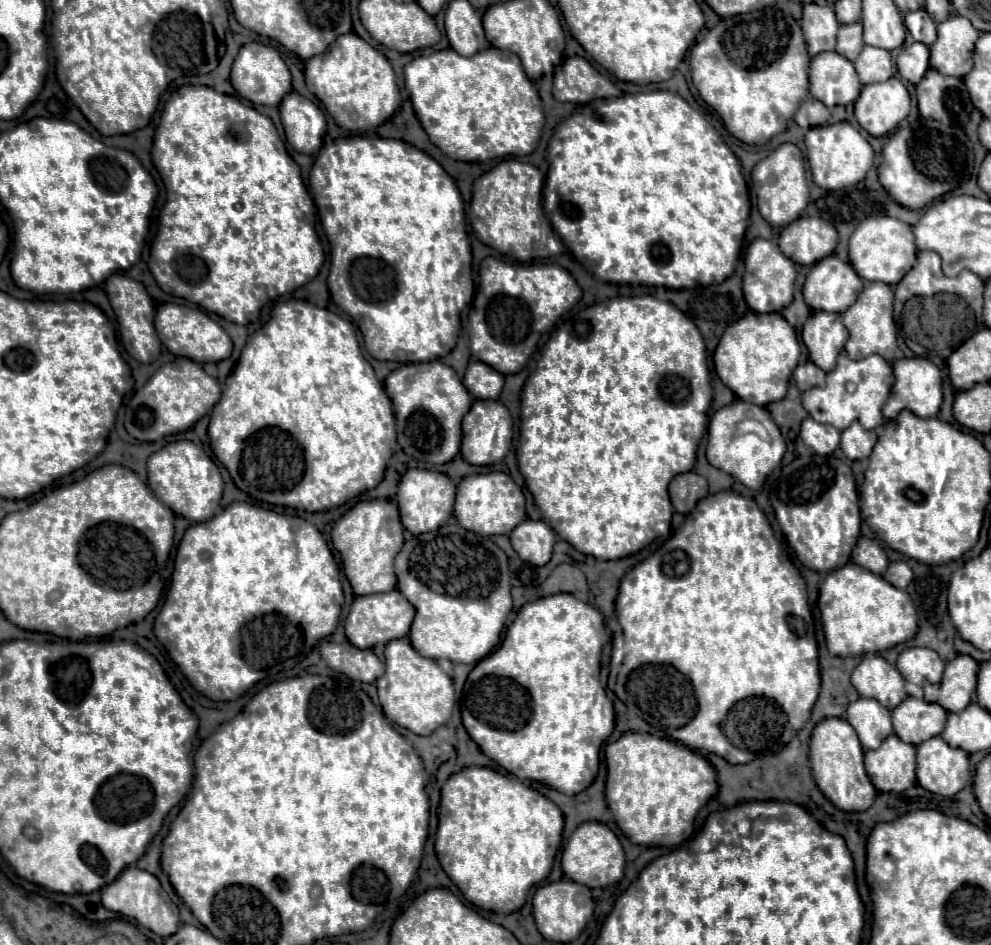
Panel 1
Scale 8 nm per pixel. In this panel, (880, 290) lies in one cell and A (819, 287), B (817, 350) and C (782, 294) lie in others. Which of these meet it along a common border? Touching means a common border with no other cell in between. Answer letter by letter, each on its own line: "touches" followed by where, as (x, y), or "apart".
A: touches (855, 299)
B: touches (846, 330)
C: apart

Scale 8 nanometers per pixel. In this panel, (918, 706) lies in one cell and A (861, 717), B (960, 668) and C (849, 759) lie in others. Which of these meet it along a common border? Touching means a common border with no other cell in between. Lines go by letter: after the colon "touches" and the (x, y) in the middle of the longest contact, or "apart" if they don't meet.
A: touches (891, 722)
B: touches (935, 703)
C: apart

